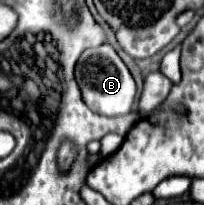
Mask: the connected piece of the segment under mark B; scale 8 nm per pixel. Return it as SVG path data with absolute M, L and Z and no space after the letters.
M102 44L82 52L76 64L76 82L82 90L84 102L94 112L104 116L126 116L132 112L134 98L136 98L136 82L110 44Z

